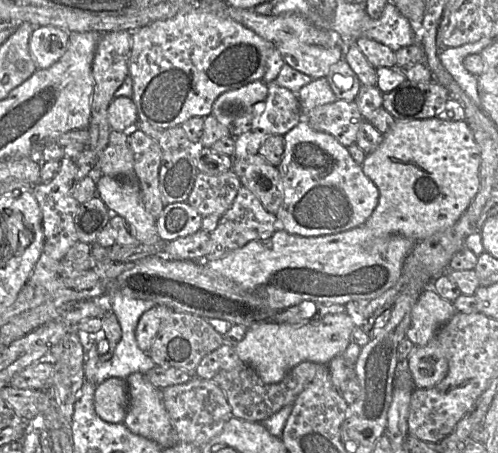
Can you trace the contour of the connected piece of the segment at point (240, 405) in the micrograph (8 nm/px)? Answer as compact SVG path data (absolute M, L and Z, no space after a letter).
M223 344L203 357L193 375L211 380L222 388L231 406L233 417L260 422L284 406L293 404L297 396L314 379L318 368L324 365L312 361L300 362L280 382L266 384L251 366L238 357L232 346Z

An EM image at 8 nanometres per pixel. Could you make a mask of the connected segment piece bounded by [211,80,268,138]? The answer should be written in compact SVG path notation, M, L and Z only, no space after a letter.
M262 80L224 92L213 103L211 115L228 128L229 136L236 138L252 128L255 104L265 101L267 94L268 84Z

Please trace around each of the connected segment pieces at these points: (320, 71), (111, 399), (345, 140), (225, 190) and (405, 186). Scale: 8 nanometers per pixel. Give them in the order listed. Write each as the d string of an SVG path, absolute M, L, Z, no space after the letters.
M297 39L272 43L284 62L313 79L326 77L331 67L342 58L343 45L334 47L308 45Z
M109 377L96 386L93 404L96 414L104 421L123 423L129 403L125 379Z
M346 100L317 106L304 119L314 130L332 135L345 147L356 143L360 124L364 120L355 101Z
M233 169L218 175L199 172L186 202L202 217L221 217L232 206L241 187Z
M437 116L395 120L382 136L382 142L367 154L361 165L364 174L379 190L377 207L363 226L375 236L398 234L415 242L453 226L470 206L480 188L481 151L467 121L446 121Z

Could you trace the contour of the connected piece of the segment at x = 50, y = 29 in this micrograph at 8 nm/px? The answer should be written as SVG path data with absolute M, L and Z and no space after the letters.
M34 26L29 39L29 51L37 69L46 69L66 52L69 32L54 26Z

